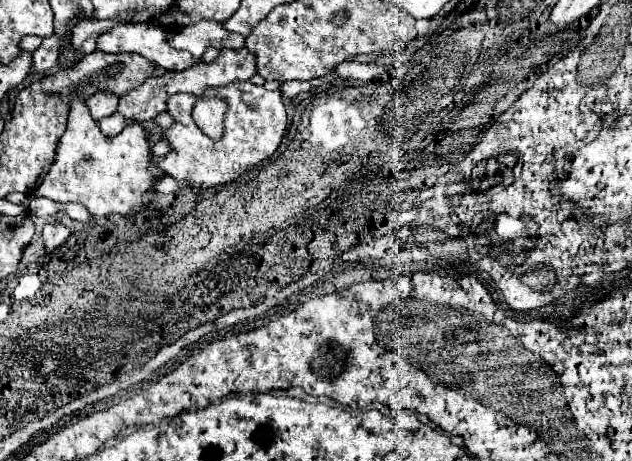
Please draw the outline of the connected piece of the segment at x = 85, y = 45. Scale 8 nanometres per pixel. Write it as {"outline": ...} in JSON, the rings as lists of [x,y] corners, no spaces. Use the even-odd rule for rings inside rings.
{"outline":[[[93,19],[93,21],[85,21],[85,23],[79,23],[77,27],[75,27],[75,31],[73,31],[73,39],[71,39],[71,43],[73,43],[73,47],[75,47],[75,55],[77,55],[77,59],[73,61],[73,65],[79,61],[79,59],[83,59],[87,53],[93,53],[95,51],[95,39],[97,39],[97,35],[101,33],[101,31],[107,31],[107,29],[111,29],[111,27],[115,27],[119,23],[119,19],[117,21],[97,21],[97,19]]]}

